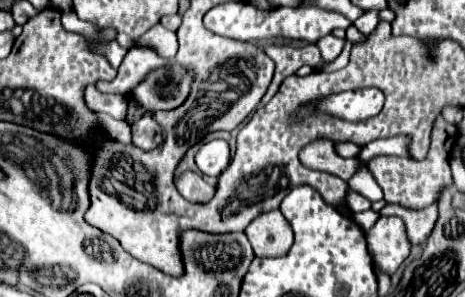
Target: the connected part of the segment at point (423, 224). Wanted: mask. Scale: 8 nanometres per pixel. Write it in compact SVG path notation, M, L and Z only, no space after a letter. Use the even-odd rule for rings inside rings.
M432 203L424 211L404 211L404 207L386 205L378 215L400 217L404 221L408 241L414 247L414 245L422 245L426 241L426 237L430 235L430 231L434 229L434 223L438 219L438 209L436 209L436 203Z

